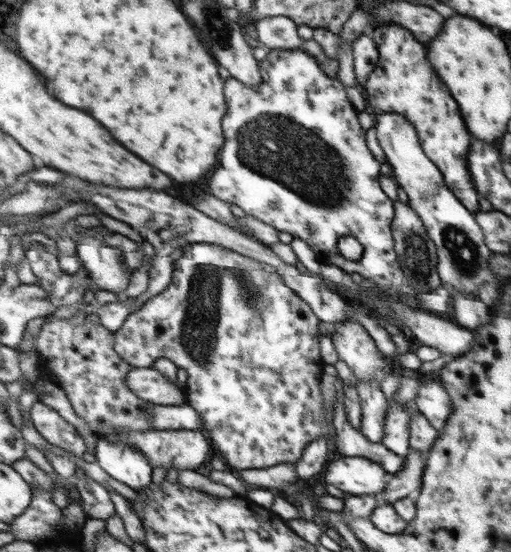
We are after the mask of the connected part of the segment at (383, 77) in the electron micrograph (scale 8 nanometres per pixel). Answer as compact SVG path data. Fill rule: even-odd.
M395 22L378 25L369 31L372 39L378 48L378 65L374 71L368 76L365 84L366 105L371 108L375 115L383 113L395 112L396 114L405 114L405 119L416 128L419 142L423 153L437 166L444 178L447 188L461 201L461 204L474 214L479 210L479 202L477 202L477 190L472 179L472 173L468 169L468 154L471 152L473 143L472 135L467 132L465 122L459 114L459 106L457 102L451 98L447 86L439 80L439 76L433 72L429 60L427 60L427 48L417 42L413 38L413 34L401 26L397 26Z

